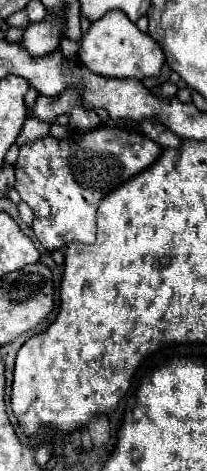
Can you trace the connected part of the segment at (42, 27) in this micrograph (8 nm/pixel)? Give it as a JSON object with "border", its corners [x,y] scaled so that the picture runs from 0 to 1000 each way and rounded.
{"border":[[[246,34],[217,47],[159,47],[101,85],[101,93],[140,106],[159,119],[208,119],[237,115],[246,106],[275,106],[295,85],[295,42]]]}

